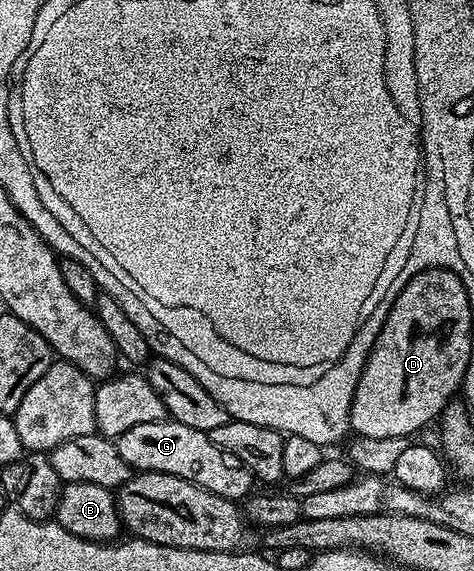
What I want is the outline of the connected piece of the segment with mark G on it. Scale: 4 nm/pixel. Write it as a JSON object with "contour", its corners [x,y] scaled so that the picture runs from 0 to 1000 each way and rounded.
{"contour":[[[361,736],[289,743],[285,750],[266,750],[243,776],[249,799],[257,799],[281,825],[323,823],[376,834],[418,848],[418,855],[435,855],[435,862],[451,862],[451,869],[492,876],[521,874],[534,863],[536,839],[511,806],[502,806],[502,799],[485,799],[485,792],[468,792],[468,785],[443,771],[439,758],[418,750]]]}

